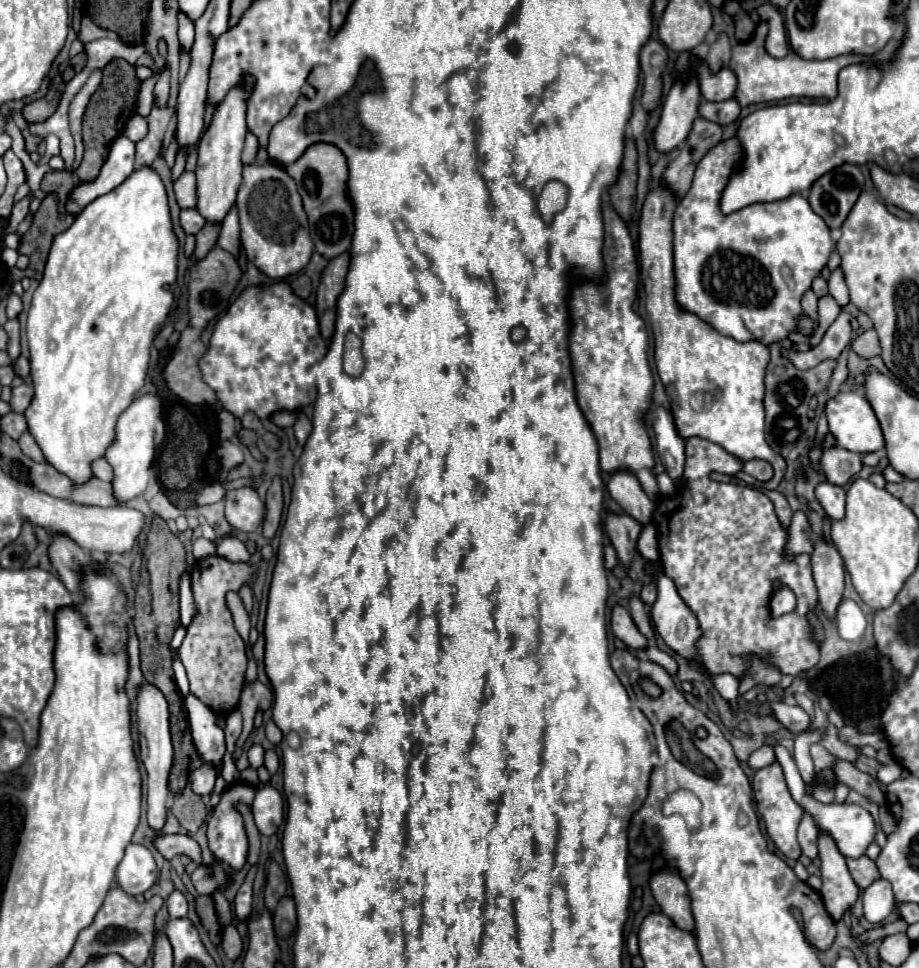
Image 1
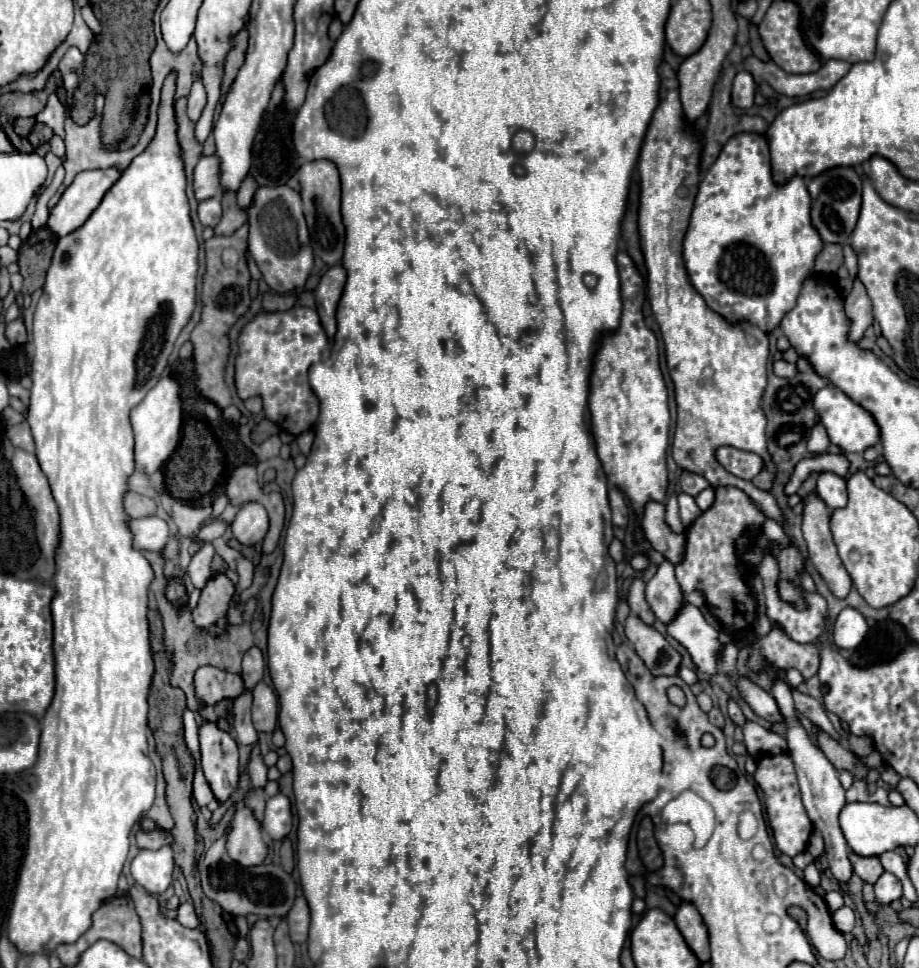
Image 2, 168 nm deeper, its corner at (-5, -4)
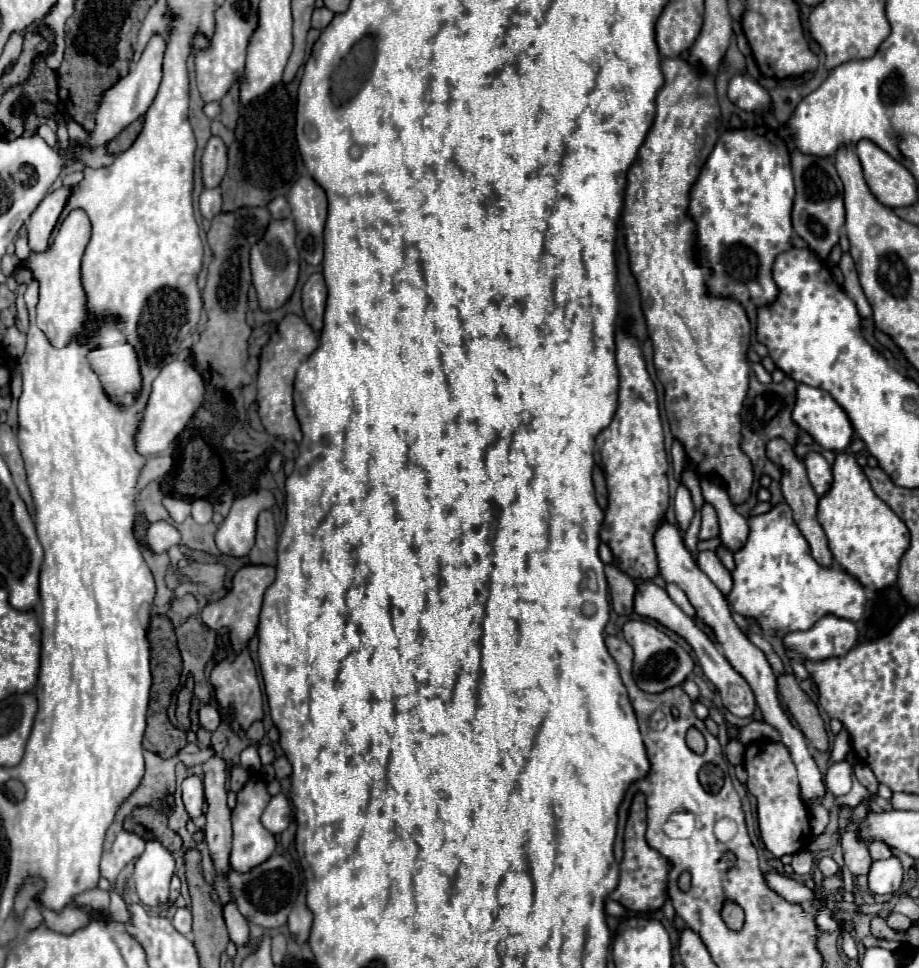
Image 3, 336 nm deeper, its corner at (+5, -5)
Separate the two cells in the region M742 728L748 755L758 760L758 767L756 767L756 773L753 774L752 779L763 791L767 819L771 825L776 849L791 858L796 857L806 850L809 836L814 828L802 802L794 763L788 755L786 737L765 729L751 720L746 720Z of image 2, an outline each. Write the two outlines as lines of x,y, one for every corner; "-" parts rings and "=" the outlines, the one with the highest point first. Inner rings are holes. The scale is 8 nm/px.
746,720
742,726
745,745
748,755
756,759
771,755
788,754
786,737
782,737
774,731
765,729
751,720
=
767,753
766,756
757,760
758,767
756,767
756,773
753,774
752,779
763,791
767,819
769,819
769,825
771,825
776,849
791,858
796,857
806,850
809,836
811,836
814,828
802,802
794,763
792,763
788,754
771,755

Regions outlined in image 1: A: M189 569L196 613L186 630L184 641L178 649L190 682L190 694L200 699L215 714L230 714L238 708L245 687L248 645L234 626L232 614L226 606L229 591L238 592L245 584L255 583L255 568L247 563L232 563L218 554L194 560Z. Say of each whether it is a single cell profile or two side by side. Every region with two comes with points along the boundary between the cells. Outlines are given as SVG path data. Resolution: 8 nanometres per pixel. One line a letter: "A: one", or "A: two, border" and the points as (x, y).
A: one

